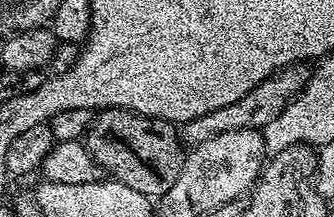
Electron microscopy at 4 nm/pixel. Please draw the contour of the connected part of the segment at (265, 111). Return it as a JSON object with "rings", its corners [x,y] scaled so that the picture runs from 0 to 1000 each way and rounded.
{"rings":[[[871,290],[835,327],[814,332],[766,410],[731,429],[719,465],[695,465],[695,484],[671,484],[659,502],[635,502],[635,521],[611,521],[611,539],[566,548],[542,571],[539,622],[560,664],[584,668],[647,636],[674,604],[743,604],[787,594],[808,558],[823,553],[868,470],[922,392],[934,327],[916,290]]]}

